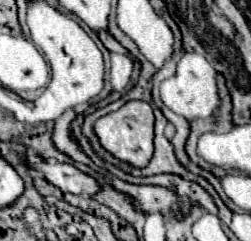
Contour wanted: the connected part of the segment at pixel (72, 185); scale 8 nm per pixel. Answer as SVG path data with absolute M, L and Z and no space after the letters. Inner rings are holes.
M52 159L52 161L40 161L36 165L30 165L30 169L40 171L44 175L44 179L50 185L58 187L62 193L90 193L90 195L94 195L100 191L98 183L90 175L78 171L74 165L68 165L68 163L58 163Z

